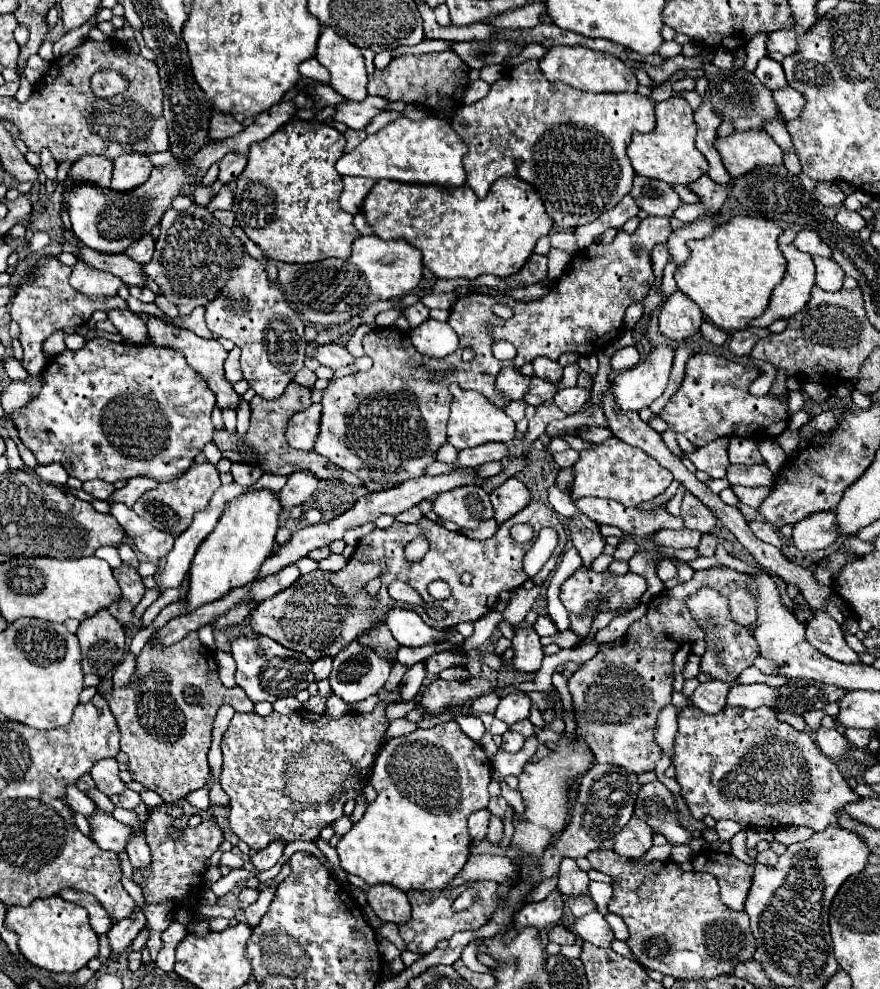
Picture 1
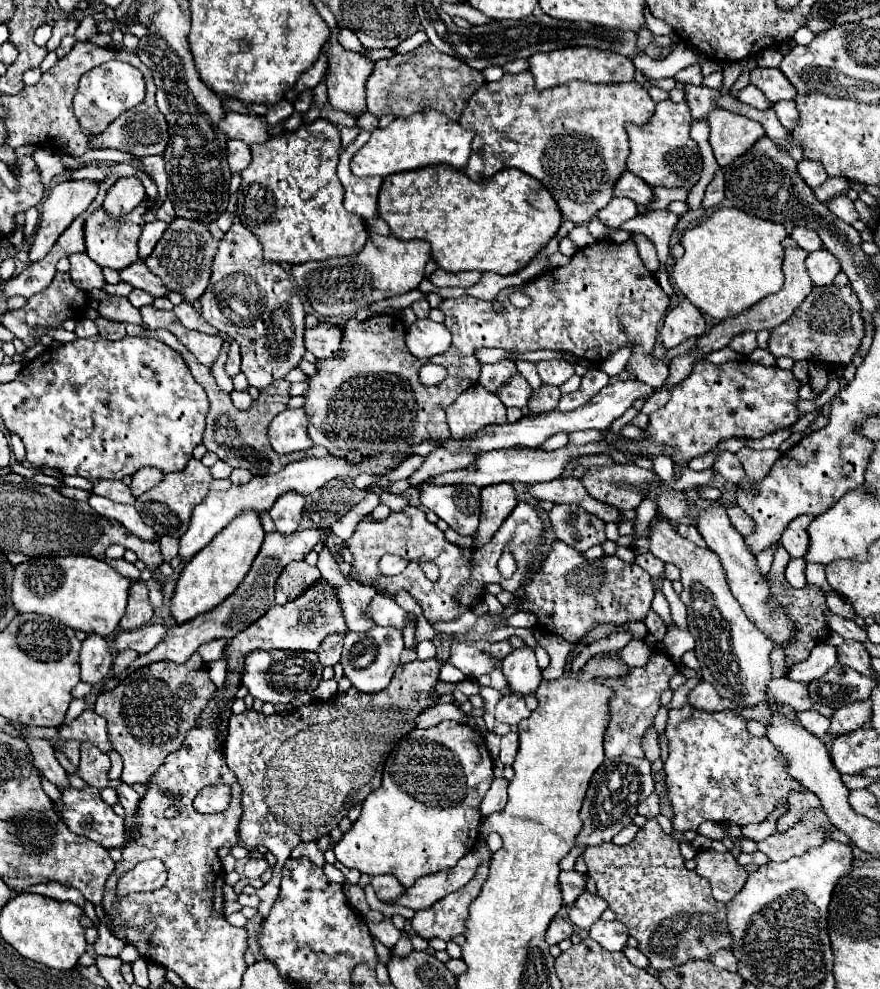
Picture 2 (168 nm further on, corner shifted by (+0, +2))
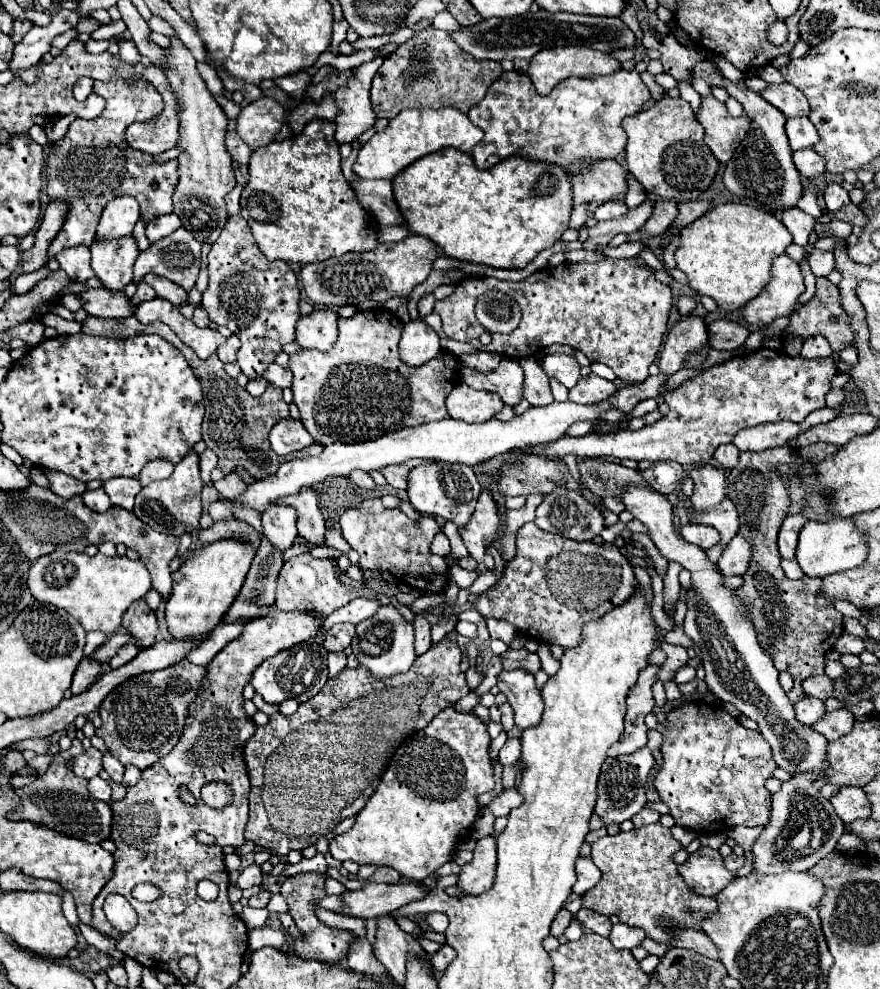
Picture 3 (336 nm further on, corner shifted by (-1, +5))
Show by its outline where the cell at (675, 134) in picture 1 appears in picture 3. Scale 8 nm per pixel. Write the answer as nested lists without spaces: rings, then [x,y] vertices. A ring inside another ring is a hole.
[[[666,94],[654,106],[642,110],[636,116],[624,118],[622,128],[628,134],[626,168],[646,188],[646,192],[656,194],[666,200],[674,200],[676,204],[680,204],[680,202],[696,200],[710,186],[710,182],[718,170],[718,160],[710,152],[710,148],[704,144],[704,128],[698,124],[696,114],[692,112],[690,104],[684,102],[682,98],[670,98]]]

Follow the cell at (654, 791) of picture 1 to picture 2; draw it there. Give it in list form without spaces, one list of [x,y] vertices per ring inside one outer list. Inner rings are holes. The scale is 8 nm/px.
[[[653,793],[653,795],[649,795],[645,801],[643,801],[643,805],[639,805],[639,815],[643,815],[643,817],[655,817],[655,815],[659,815],[659,797]]]

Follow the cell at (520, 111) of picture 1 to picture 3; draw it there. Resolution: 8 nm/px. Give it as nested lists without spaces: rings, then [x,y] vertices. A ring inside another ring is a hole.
[[[620,70],[612,76],[590,76],[590,78],[566,78],[560,84],[554,86],[554,90],[546,96],[540,96],[536,88],[530,82],[528,74],[522,72],[502,72],[498,80],[494,80],[478,104],[474,104],[468,110],[468,118],[484,130],[484,138],[476,148],[472,150],[472,158],[476,168],[488,170],[490,166],[510,158],[510,156],[522,156],[536,162],[548,162],[564,168],[570,172],[570,166],[578,160],[616,160],[626,150],[626,132],[620,126],[620,122],[626,116],[636,116],[644,104],[650,100],[650,90],[640,80],[640,74],[636,70]]]

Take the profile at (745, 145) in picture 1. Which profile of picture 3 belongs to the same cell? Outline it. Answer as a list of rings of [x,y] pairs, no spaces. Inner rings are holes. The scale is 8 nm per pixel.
[[[714,96],[702,98],[702,108],[696,114],[696,118],[706,130],[704,142],[708,144],[708,148],[720,164],[726,164],[732,158],[734,150],[744,140],[752,124],[748,116],[730,116],[728,108]]]

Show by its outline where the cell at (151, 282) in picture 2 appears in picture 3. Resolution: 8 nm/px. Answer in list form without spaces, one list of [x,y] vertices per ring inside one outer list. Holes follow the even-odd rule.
[[[146,274],[144,276],[144,282],[150,284],[154,290],[156,290],[156,296],[158,298],[164,298],[168,302],[172,302],[174,306],[186,302],[186,290],[176,286],[174,282],[170,282],[168,278],[162,278],[162,276],[156,276],[156,274]]]

